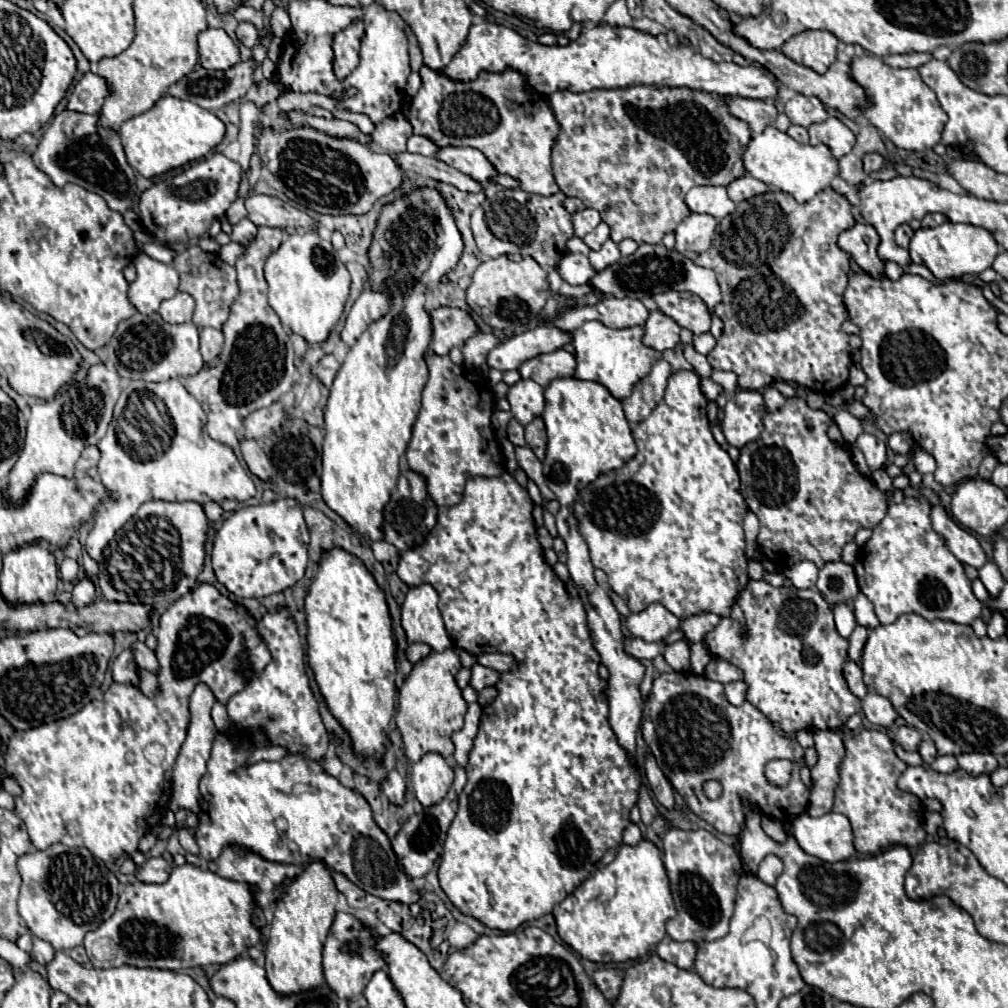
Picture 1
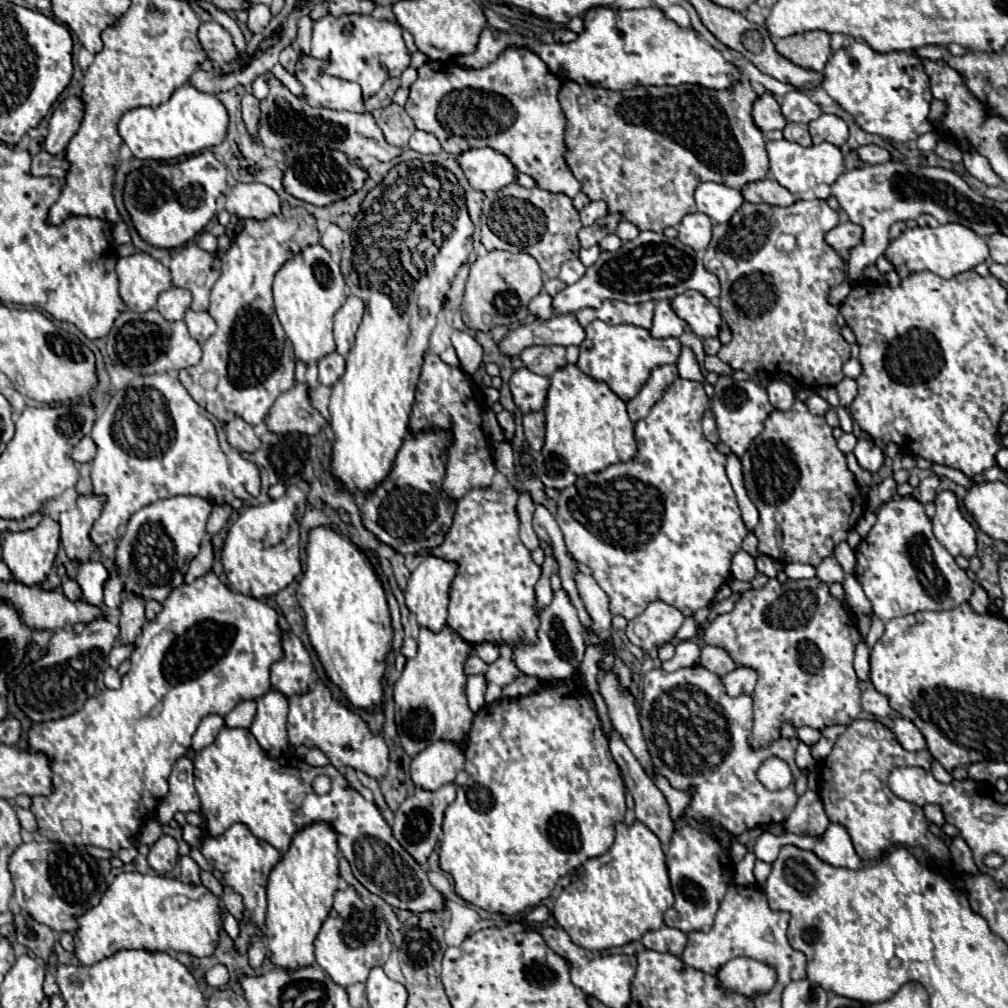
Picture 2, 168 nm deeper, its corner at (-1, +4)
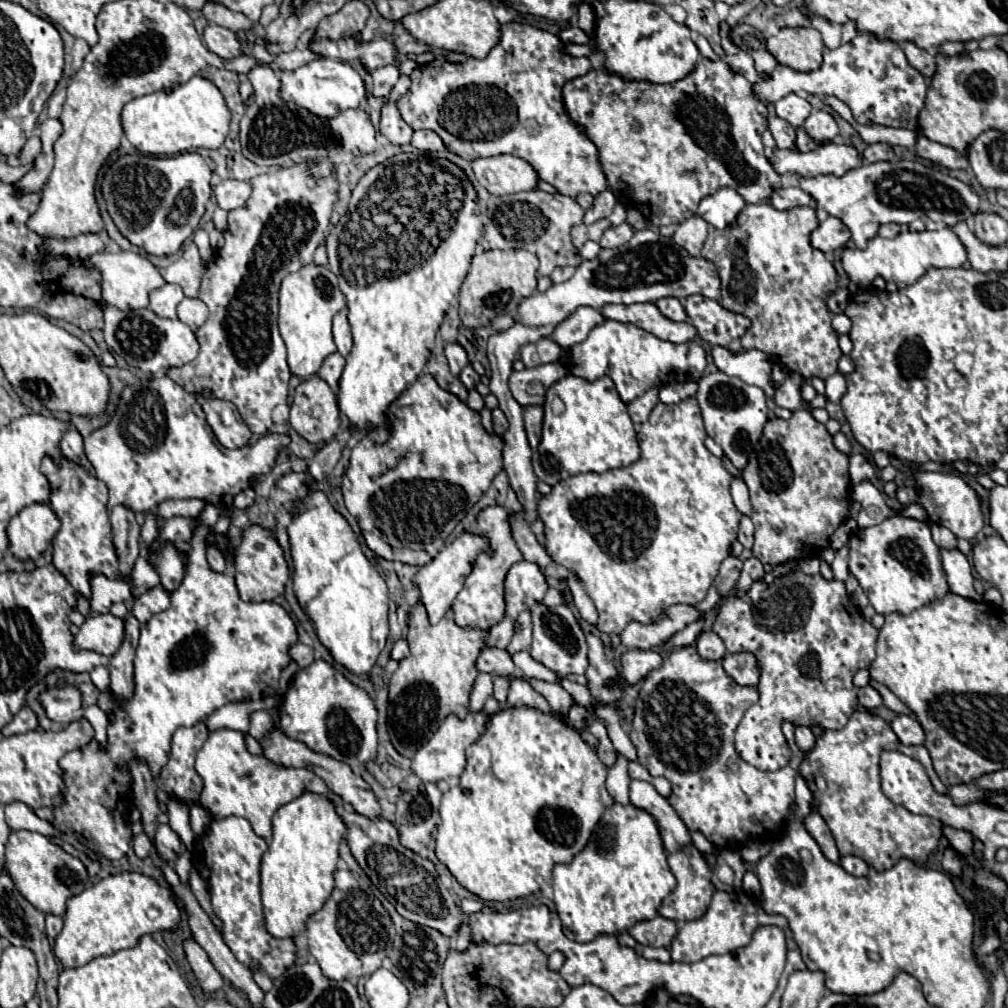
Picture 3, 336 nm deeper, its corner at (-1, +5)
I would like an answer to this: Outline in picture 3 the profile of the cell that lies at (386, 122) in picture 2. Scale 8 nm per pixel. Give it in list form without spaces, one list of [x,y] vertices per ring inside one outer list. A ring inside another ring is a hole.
[[[387,103],[381,111],[381,123],[379,131],[383,137],[387,137],[393,145],[407,145],[411,141],[413,129],[401,119],[395,103]]]

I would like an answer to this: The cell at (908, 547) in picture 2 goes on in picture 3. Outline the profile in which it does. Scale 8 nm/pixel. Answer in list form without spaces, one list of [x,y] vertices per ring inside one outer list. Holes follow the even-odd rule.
[[[901,515],[849,535],[849,571],[857,577],[871,605],[881,615],[893,611],[907,615],[949,593],[939,547],[931,539],[929,525]]]

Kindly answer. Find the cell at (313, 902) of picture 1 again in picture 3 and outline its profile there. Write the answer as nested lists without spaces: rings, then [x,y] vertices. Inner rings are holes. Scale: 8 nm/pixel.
[[[305,791],[281,805],[273,815],[273,841],[261,859],[261,895],[265,925],[273,937],[297,937],[307,915],[323,907],[333,891],[333,873],[339,859],[339,843],[345,823],[337,815],[335,803],[323,795]]]

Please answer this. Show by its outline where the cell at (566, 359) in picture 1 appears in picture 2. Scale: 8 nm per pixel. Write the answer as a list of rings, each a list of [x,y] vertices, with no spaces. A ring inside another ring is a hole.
[[[531,346],[525,348],[519,358],[531,372],[541,376],[551,376],[555,370],[567,366],[563,346]]]

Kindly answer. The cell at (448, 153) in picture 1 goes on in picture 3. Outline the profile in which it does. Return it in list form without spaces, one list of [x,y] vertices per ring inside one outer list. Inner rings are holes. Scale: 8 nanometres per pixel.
[[[495,155],[473,161],[473,171],[479,183],[491,195],[511,195],[519,191],[535,191],[537,171],[521,157]]]

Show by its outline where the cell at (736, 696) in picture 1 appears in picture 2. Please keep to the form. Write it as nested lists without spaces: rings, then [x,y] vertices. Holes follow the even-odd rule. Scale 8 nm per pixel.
[[[735,668],[735,672],[729,672],[723,678],[723,684],[727,688],[729,696],[741,696],[741,694],[751,694],[757,682],[757,674],[751,668]]]

